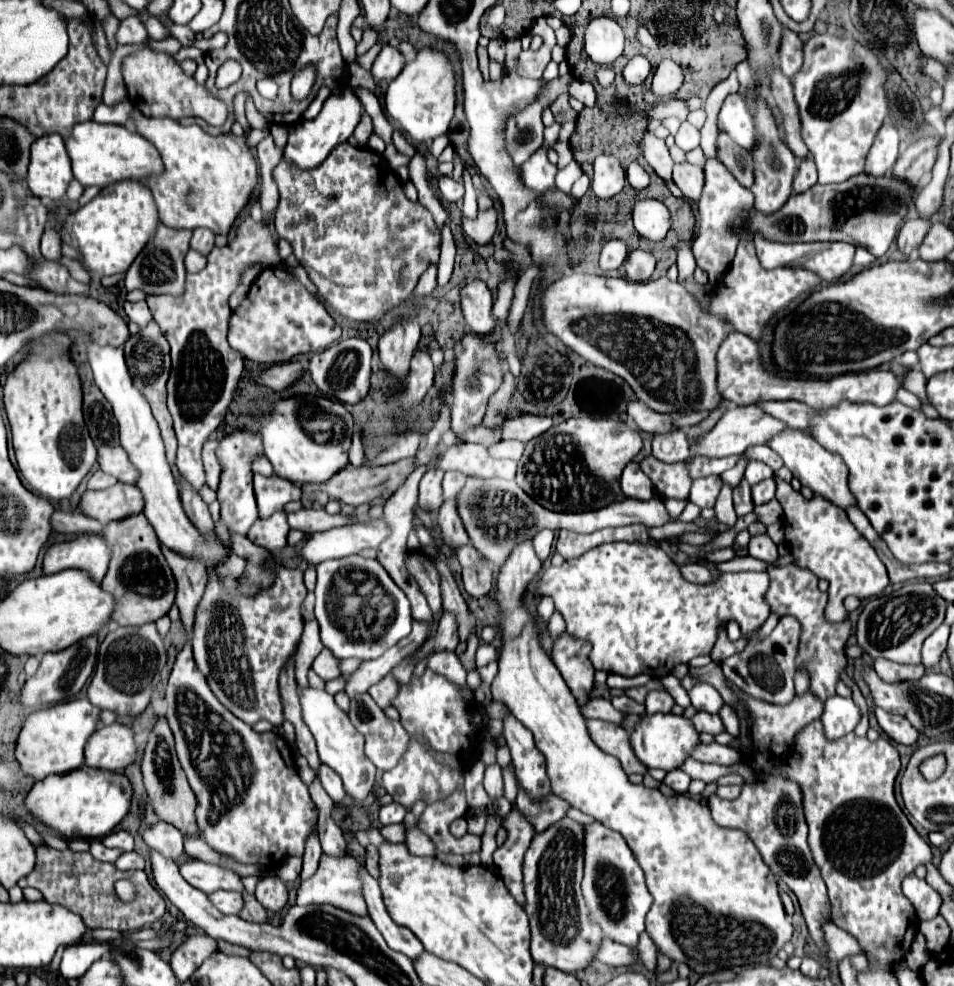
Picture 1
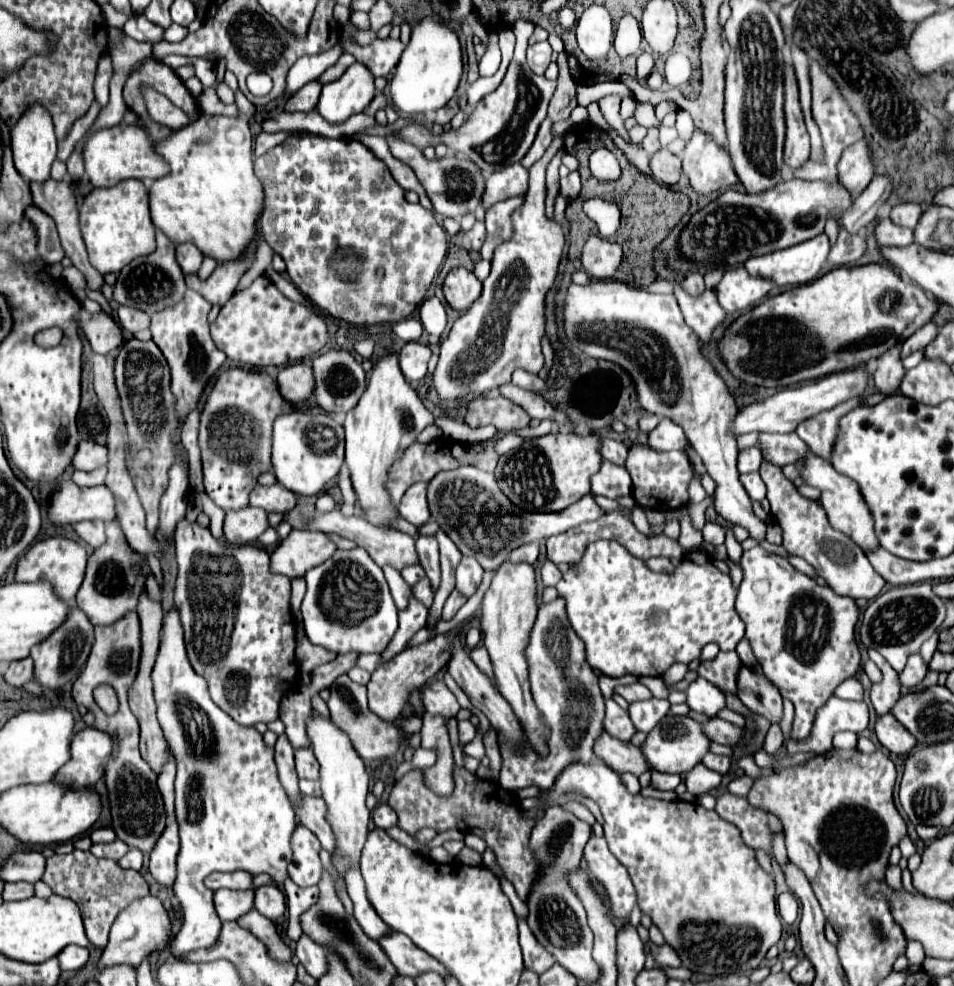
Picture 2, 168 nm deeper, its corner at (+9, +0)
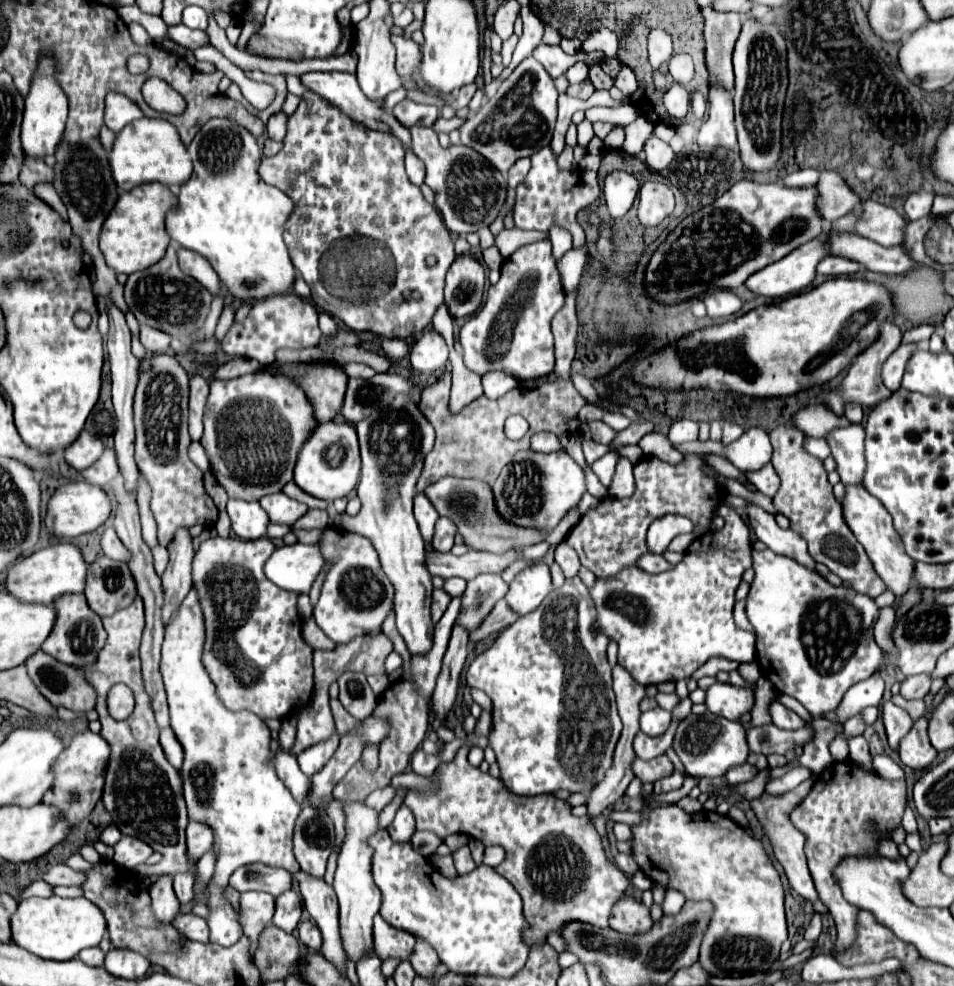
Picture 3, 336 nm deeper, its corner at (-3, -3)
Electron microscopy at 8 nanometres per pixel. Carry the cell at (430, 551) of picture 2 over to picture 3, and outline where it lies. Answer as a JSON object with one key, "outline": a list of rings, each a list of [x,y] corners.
{"outline":[[[440,517],[436,521],[436,533],[434,533],[432,547],[442,553],[450,551],[454,545],[454,535],[456,535],[456,525],[452,525],[452,521],[448,521],[448,517]]]}

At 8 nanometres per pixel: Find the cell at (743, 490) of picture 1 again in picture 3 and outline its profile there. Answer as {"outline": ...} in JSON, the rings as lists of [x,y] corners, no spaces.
{"outline":[[[750,505],[746,507],[748,519],[750,519],[750,527],[754,529],[756,537],[776,555],[784,555],[794,559],[796,563],[800,563],[802,567],[816,571],[816,561],[812,561],[812,555],[808,553],[808,547],[804,545],[804,539],[798,537],[794,531],[782,531],[772,513],[766,513],[762,507],[758,505]]]}

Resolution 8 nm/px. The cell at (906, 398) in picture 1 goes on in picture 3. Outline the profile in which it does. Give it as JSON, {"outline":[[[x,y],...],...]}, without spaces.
{"outline":[[[861,424],[834,429],[826,435],[832,457],[838,463],[838,473],[844,485],[862,485],[866,461],[864,456],[865,431]]]}

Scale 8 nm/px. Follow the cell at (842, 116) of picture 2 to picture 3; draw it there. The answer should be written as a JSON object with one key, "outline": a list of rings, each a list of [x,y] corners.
{"outline":[[[796,171],[784,177],[784,185],[786,187],[810,187],[814,185],[814,181],[818,181],[818,175],[814,175],[814,171]]]}

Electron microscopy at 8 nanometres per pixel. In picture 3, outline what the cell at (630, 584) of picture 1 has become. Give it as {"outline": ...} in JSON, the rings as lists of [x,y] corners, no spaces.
{"outline":[[[720,504],[724,527],[692,541],[684,559],[660,573],[648,575],[638,567],[624,567],[618,575],[598,579],[590,595],[598,611],[598,627],[618,641],[618,661],[640,685],[658,685],[690,677],[710,657],[754,661],[756,637],[734,625],[734,593],[746,567],[752,567],[750,529],[742,517]]]}

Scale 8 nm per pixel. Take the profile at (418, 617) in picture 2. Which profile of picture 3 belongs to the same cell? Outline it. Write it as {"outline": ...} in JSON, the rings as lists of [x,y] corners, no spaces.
{"outline":[[[434,589],[434,603],[432,603],[432,621],[438,623],[444,615],[444,609],[450,605],[452,597],[444,589]]]}

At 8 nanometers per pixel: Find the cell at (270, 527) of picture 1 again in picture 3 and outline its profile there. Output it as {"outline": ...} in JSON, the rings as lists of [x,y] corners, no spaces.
{"outline":[[[228,501],[228,515],[232,521],[232,531],[240,539],[260,539],[266,535],[266,525],[270,523],[266,511],[254,501]]]}

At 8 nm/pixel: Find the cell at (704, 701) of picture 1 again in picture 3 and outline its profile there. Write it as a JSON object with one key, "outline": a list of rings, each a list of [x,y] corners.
{"outline":[[[714,683],[706,691],[706,707],[726,719],[740,719],[754,705],[754,691],[750,687],[736,687],[728,683]]]}

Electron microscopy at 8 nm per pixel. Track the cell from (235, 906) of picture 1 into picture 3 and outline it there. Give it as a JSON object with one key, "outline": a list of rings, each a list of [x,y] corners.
{"outline":[[[246,891],[240,895],[240,925],[244,927],[244,935],[252,941],[252,955],[256,953],[256,937],[260,937],[260,929],[264,929],[274,915],[274,897],[270,893]]]}

